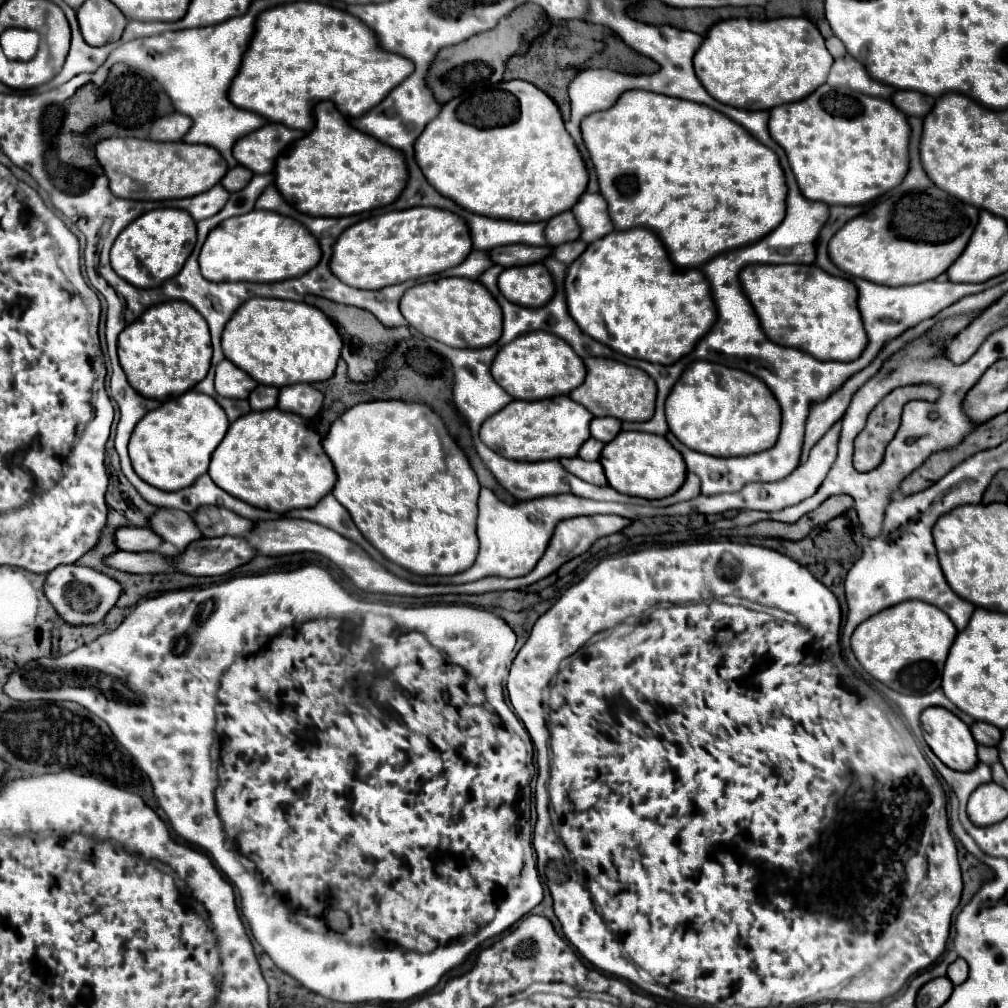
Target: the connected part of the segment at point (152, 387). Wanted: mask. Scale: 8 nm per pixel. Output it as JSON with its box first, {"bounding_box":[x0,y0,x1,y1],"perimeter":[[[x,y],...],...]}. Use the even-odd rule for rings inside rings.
{"bounding_box":[118,301,212,399],"perimeter":[[[166,301],[150,307],[118,337],[120,365],[128,383],[148,399],[174,399],[200,383],[210,369],[212,345],[204,317],[184,301]]]}

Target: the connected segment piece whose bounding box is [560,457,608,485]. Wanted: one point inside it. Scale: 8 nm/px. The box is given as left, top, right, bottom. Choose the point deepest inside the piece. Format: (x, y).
(591, 471)

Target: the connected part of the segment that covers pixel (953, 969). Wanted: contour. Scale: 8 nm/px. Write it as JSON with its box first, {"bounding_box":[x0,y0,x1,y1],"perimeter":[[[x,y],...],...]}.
{"bounding_box":[948,959,968,985],"perimeter":[[[956,959],[950,967],[948,967],[948,979],[954,985],[960,985],[968,979],[968,963],[964,959]]]}

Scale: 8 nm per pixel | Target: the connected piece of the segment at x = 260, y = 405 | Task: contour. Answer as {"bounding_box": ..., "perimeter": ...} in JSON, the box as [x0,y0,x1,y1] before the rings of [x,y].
{"bounding_box":[250,385,278,411],"perimeter":[[[258,385],[256,391],[252,391],[252,395],[250,395],[250,405],[254,411],[266,411],[266,409],[276,407],[276,399],[278,399],[276,387]]]}

